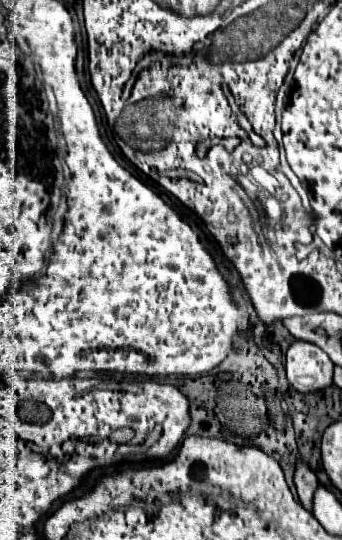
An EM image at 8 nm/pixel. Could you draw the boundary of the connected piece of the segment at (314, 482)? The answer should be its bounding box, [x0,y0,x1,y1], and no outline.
[294,458,318,510]

